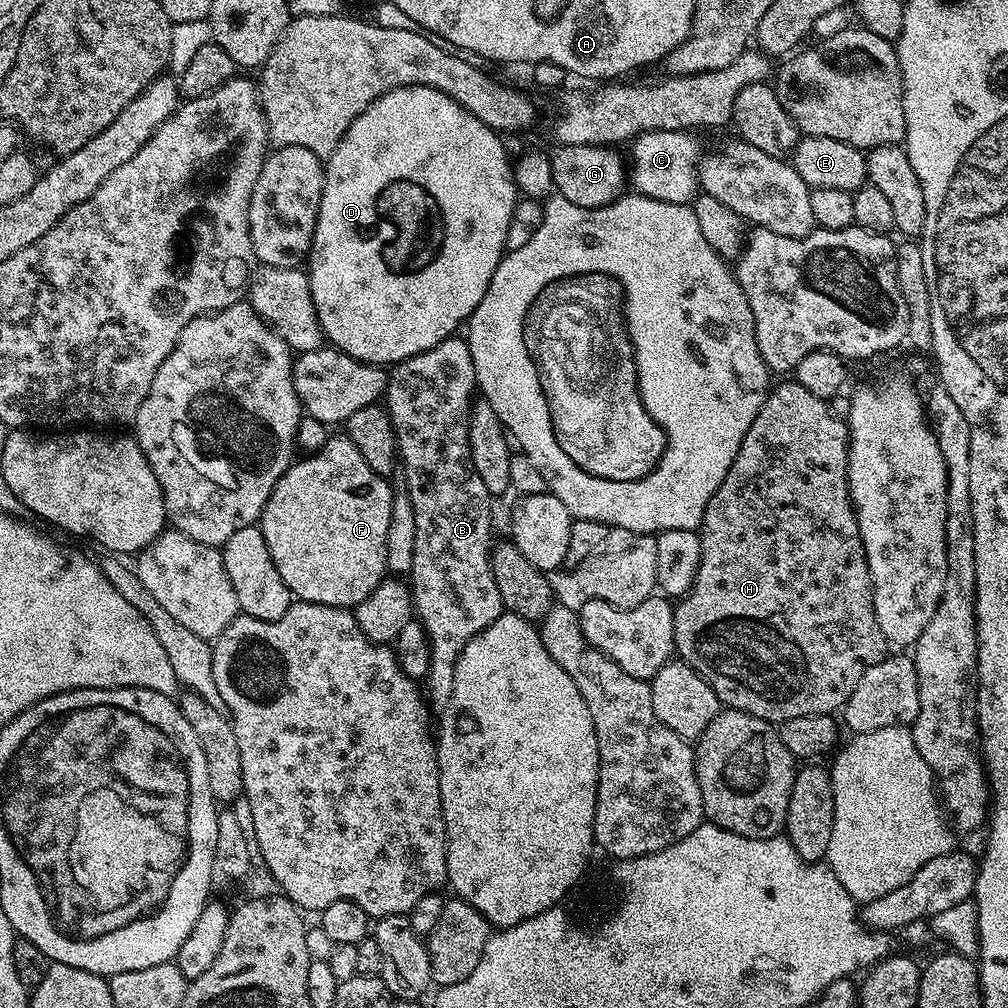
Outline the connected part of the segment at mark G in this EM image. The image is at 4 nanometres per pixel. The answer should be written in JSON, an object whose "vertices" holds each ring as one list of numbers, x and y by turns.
{"vertices":[[583,144,582,146,555,145,553,151,549,151,548,161,551,164,552,182,557,195,566,198,568,202,576,206,582,206,584,209,604,208,612,204,625,188,628,180,626,164,619,156,619,151,607,145]]}

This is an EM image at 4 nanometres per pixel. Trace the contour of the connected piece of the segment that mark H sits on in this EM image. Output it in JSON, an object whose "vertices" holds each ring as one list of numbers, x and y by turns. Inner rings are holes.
{"vertices":[[795,382,780,384,777,388,775,385,768,395,765,396,764,404,758,410,754,422,750,422,750,430,746,430,746,438,742,438,742,446,730,466,730,470,726,470,726,478,722,478,722,486,718,486,718,490,714,490,714,498,710,498,710,502,706,502,706,510,702,514,702,522,698,529,700,537,700,565,690,590,685,596,679,597,678,603,674,608,675,655,683,660,685,664,689,664,702,678,706,678,706,682,712,687,714,694,720,699,724,708,737,708,746,714,754,714,754,718,767,720,773,726,779,726,790,718,802,718,806,714,839,713,843,709,845,702,850,698,850,694,854,694,854,686,858,686,858,681,862,678,862,674,866,674,866,670,870,670,870,666,874,666,886,659,890,652,888,639,882,634,882,630,878,626,878,618,874,614,874,594,872,593,870,570,866,562,866,550,862,546,862,538,858,530,856,512,852,508,852,500,848,497,848,426,841,417,839,420,828,408,831,408,829,401,810,394,810,390,806,390,806,386]]}

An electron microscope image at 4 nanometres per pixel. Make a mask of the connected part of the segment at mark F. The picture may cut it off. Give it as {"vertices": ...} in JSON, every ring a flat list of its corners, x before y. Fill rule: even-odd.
{"vertices":[[347,434,329,435,322,450,300,459,284,471,282,478,278,478,262,510,258,521,262,538,266,538,270,558,274,558,278,574,282,574,282,582,286,582,297,601,355,609,377,588,388,572,386,533,390,531,393,485,388,485,385,477,370,470,366,458,362,458,358,446,354,446]]}

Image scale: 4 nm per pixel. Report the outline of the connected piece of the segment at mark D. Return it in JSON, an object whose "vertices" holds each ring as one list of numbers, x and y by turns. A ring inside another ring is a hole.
{"vertices":[[417,84,395,88,382,94,369,108,362,110,362,114,358,114,354,122,350,122,350,130,342,134,342,142,338,142,324,164,322,202,316,219,312,248,306,257,314,310,318,314,325,341,331,347,364,364,395,366,414,354,422,354,438,346,438,342,447,340,457,331,459,324,461,327,467,321,478,302,482,302,482,294,486,294,486,286,490,286,494,270,498,270,505,259,506,230,510,230,510,218,518,201,514,164,511,159,508,161,508,152,500,140,503,140,501,133,486,126,486,122,474,118,474,114,458,106,454,98,442,94,442,90]]}

